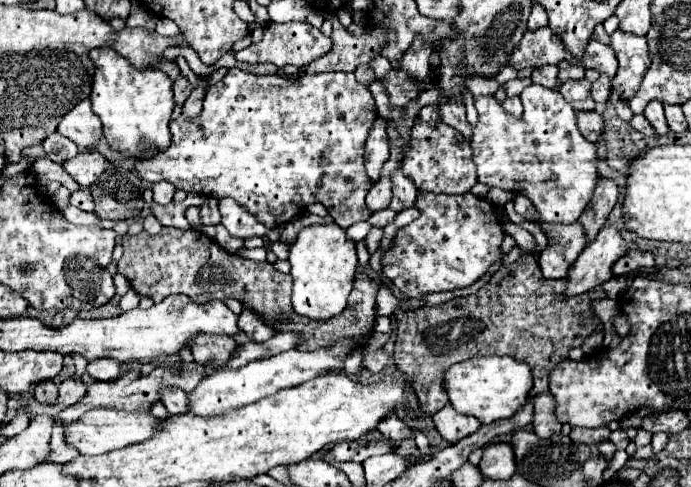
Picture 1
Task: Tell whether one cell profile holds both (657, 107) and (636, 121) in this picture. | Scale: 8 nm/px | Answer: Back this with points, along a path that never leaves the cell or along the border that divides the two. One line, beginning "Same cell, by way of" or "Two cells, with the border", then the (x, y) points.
Two cells, with the border (644, 114), (645, 118), (647, 118), (647, 120), (651, 123), (651, 126), (653, 126), (653, 128), (655, 129), (657, 137)

